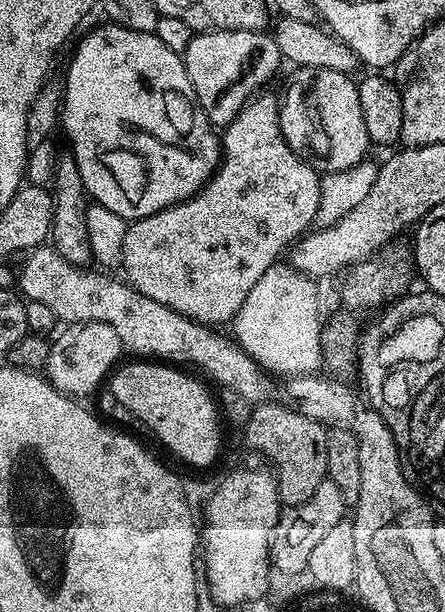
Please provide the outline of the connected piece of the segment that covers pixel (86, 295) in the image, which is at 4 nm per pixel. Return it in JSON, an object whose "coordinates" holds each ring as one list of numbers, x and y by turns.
{"coordinates":[[40,246,28,251,22,257,23,269,17,272,17,288,27,300,42,302,53,310,53,314,60,321,67,324,80,324,81,322,105,322,117,330,117,336,121,338,124,349,128,353,136,352,139,358,158,358,163,362,178,362,183,364,196,364,204,377,212,376,223,388,236,392,243,400,248,400,248,405,254,406,272,399,271,380,263,368,243,348,235,343,234,339,218,336,218,331,206,324,196,324,180,312,175,312,169,306,161,306,161,302,153,302,153,298,145,298,145,294,132,288,130,284,122,279,114,280,114,275,99,272,87,272,86,267,70,264,61,258,61,254,51,246]]}

